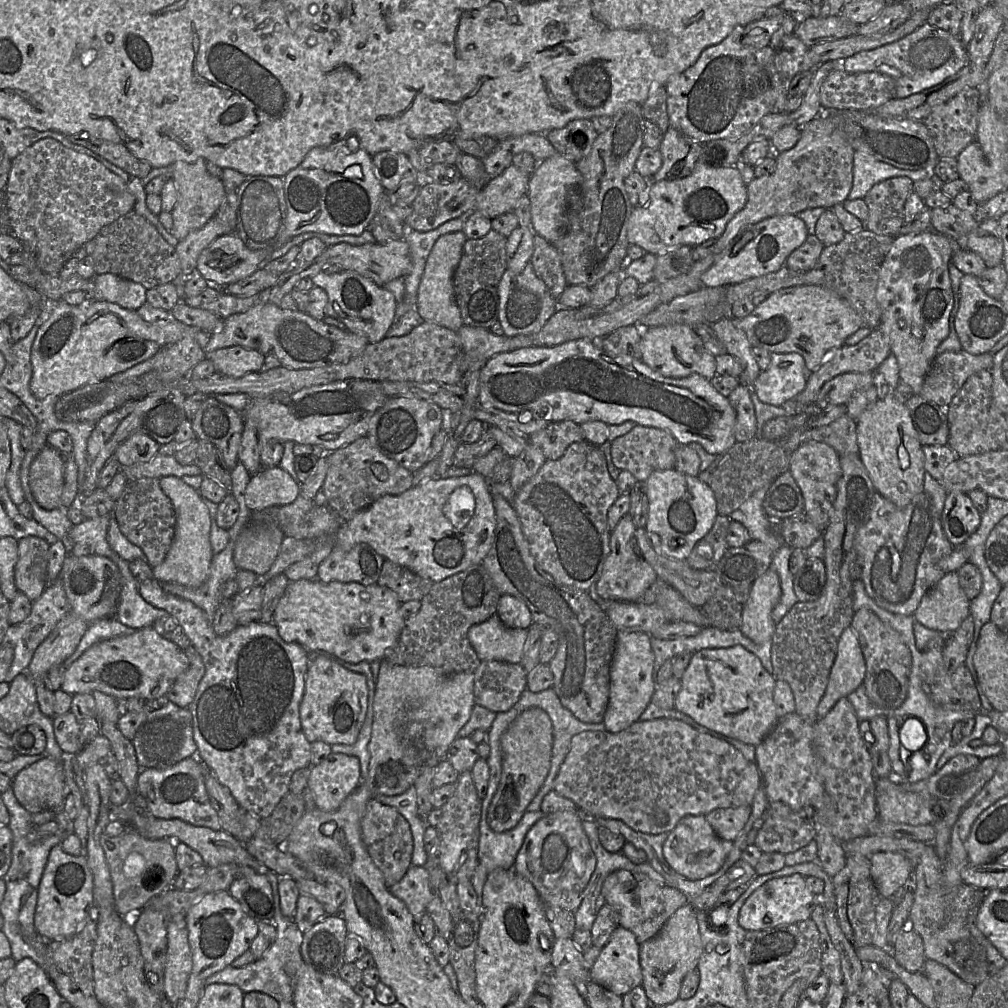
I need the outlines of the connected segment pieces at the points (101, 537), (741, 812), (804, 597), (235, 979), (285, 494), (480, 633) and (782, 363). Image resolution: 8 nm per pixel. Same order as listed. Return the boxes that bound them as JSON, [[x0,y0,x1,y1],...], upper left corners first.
[[69,512,117,556],[705,806,751,841],[793,558,826,601],[205,869,301,1003],[245,466,301,511],[468,614,528,663],[754,353,808,406]]

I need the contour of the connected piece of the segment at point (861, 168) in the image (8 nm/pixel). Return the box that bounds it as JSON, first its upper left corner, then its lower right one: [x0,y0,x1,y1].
[848,151,933,200]

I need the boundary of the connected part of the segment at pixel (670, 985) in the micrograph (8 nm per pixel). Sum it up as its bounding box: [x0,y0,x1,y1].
[639,902,702,1006]

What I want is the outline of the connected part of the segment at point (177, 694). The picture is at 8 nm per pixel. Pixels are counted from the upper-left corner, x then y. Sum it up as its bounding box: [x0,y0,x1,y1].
[165,645,205,708]

